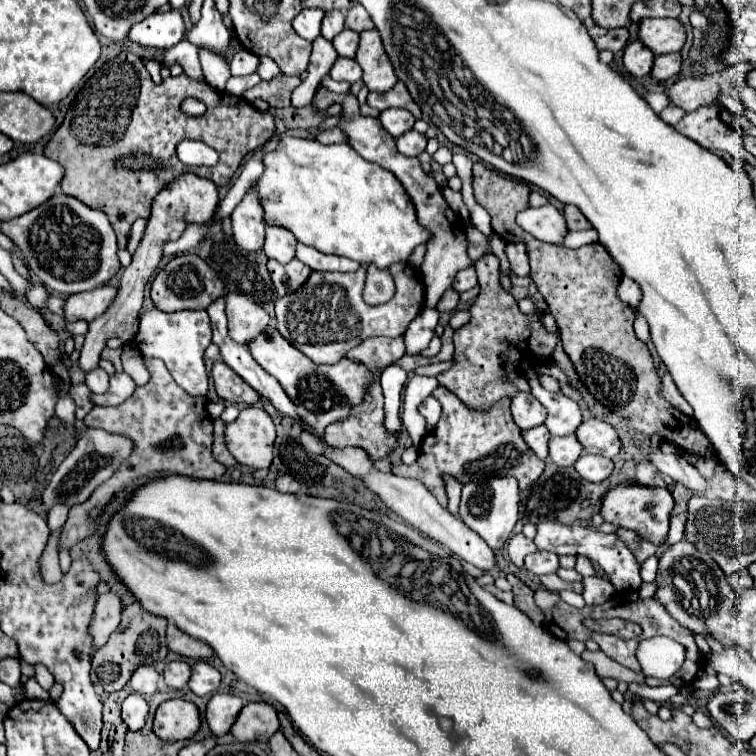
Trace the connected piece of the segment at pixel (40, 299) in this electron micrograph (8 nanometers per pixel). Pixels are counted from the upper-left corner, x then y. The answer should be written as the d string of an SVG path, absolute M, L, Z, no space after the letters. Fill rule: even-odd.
M36 283L30 288L27 299L32 307L38 307L40 311L44 311L48 297L49 294L44 286Z

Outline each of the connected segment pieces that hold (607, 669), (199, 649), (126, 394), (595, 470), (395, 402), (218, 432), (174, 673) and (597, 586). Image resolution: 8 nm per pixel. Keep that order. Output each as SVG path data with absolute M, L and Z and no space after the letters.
M584 650L582 652L582 658L588 660L596 670L596 674L600 678L616 678L616 680L622 680L622 682L638 682L638 684L644 684L644 674L636 674L624 666L620 666L618 662L614 662L612 658L608 658L602 650L598 652L590 652L590 650Z
M168 624L168 630L166 630L166 644L172 652L184 656L184 658L190 658L190 660L208 660L212 656L212 650L210 646L206 646L204 642L200 640L194 640L194 638L188 638L186 634L182 634L174 624Z
M116 372L110 376L110 388L106 394L92 394L92 402L96 406L118 406L132 396L136 390L136 382L126 372Z
M582 454L578 458L578 462L574 464L574 468L588 482L602 482L610 476L614 466L612 466L610 458L596 456L596 454Z
M388 366L382 372L382 390L384 390L384 410L386 410L386 428L390 432L400 432L402 422L398 418L400 408L400 392L404 382L408 380L408 372L402 366Z
M220 418L214 420L214 444L212 444L212 454L216 460L220 460L224 466L236 466L236 460L232 458L232 454L228 452L226 444L224 444L224 422Z
M170 662L164 668L164 680L170 688L182 688L190 680L190 666L186 662Z
M588 576L583 578L582 582L584 586L584 594L582 596L584 596L586 604L604 604L614 594L614 586L604 578Z

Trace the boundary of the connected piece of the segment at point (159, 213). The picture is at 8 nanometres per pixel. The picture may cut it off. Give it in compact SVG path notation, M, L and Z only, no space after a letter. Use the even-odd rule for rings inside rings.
M180 174L176 180L172 180L164 190L158 192L156 200L152 202L152 214L148 218L148 226L146 232L132 256L132 264L124 270L122 280L120 280L120 288L118 288L118 296L112 302L112 306L98 318L94 318L90 322L90 330L86 334L84 340L84 348L80 350L80 360L78 366L82 372L90 372L94 368L98 368L100 362L100 352L106 348L106 340L114 338L118 334L126 334L126 340L132 340L132 334L136 332L138 326L138 316L140 316L140 308L142 308L142 296L144 296L144 286L150 278L150 274L158 268L160 260L162 260L162 246L164 242L170 240L178 240L184 232L184 228L192 222L208 222L214 214L218 206L218 186L212 184L206 178L200 178L196 174Z

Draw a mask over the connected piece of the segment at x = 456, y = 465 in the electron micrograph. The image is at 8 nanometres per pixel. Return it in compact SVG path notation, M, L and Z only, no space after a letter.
M438 386L432 392L442 404L442 416L436 428L422 440L420 456L412 466L394 466L392 472L396 476L408 476L420 480L430 492L438 498L442 506L446 506L446 491L440 474L446 472L456 476L460 482L494 478L494 476L514 476L520 484L520 490L530 486L544 472L544 462L530 450L530 446L522 438L522 430L516 426L510 414L510 398L502 398L488 412L474 412L464 408L464 404L444 386Z

